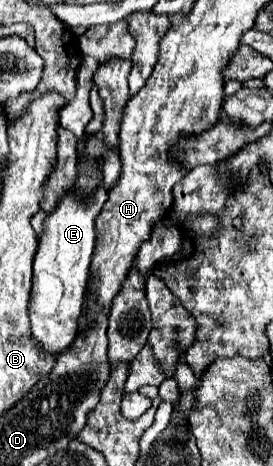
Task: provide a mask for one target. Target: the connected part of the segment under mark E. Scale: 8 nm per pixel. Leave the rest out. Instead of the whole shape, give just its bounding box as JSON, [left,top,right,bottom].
[28,188,108,356]

